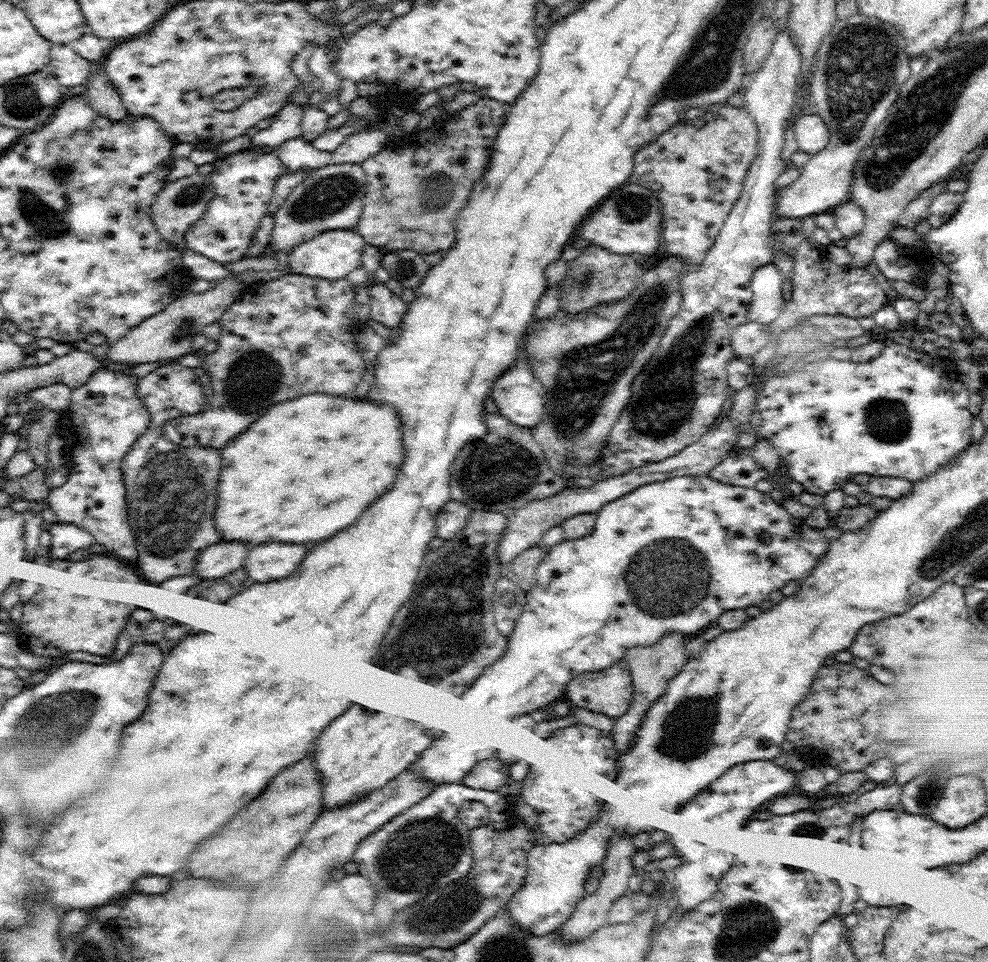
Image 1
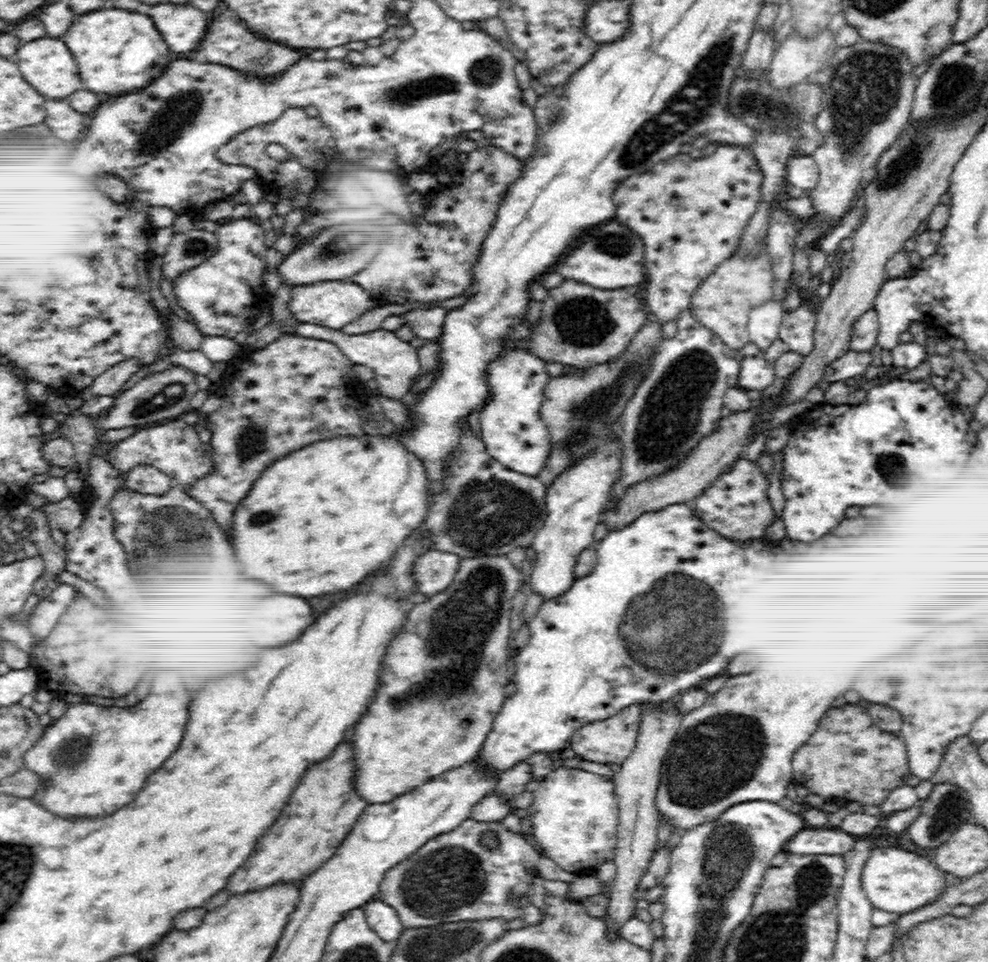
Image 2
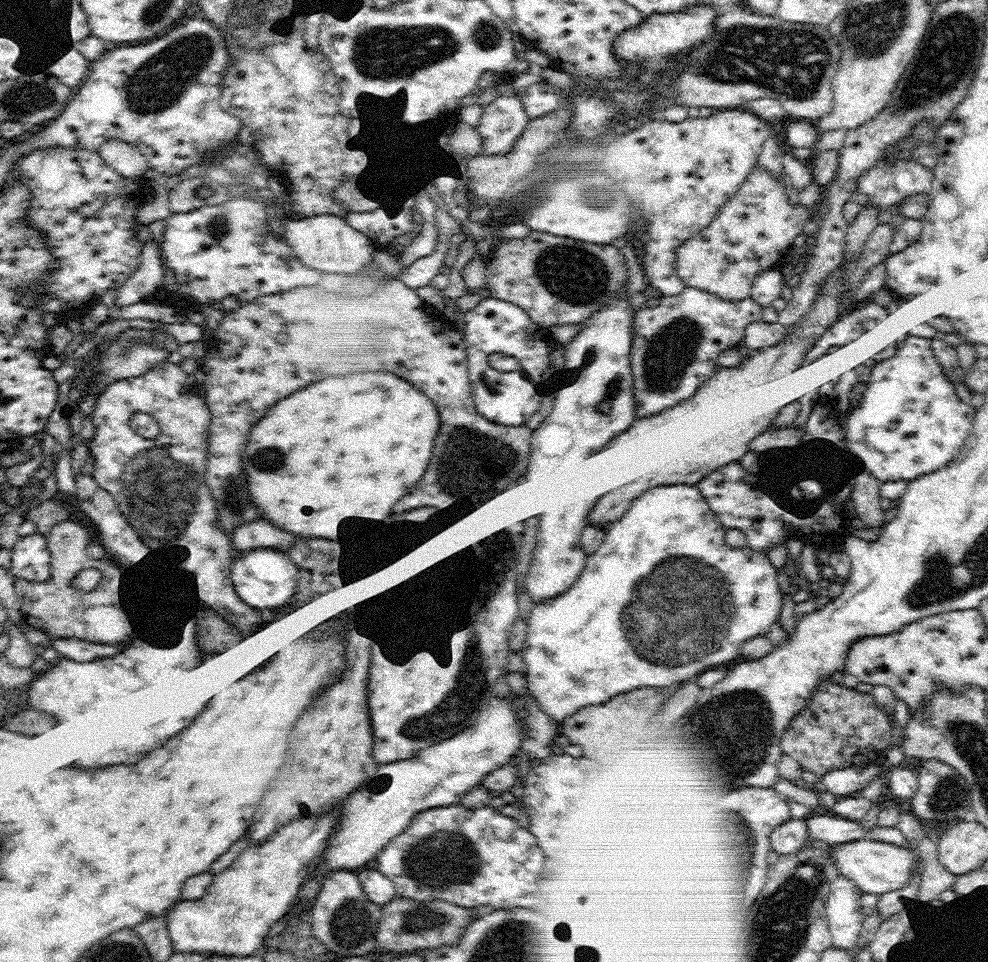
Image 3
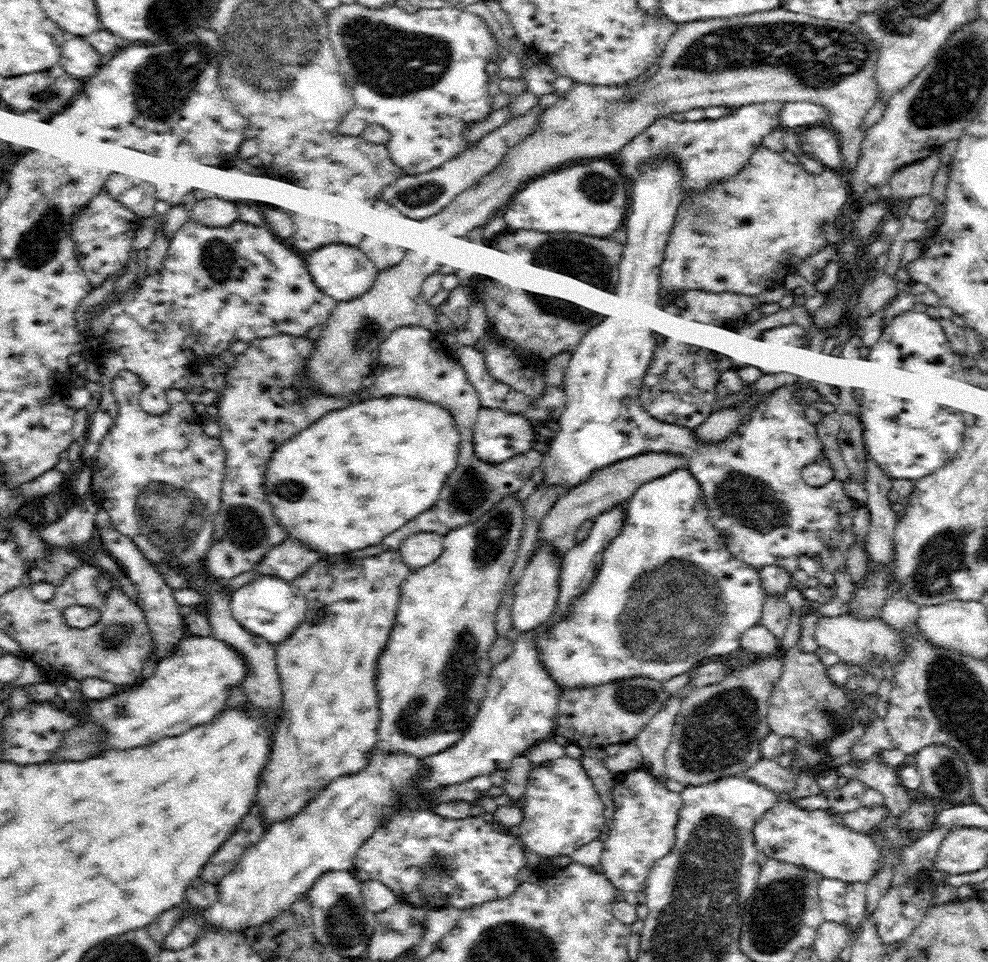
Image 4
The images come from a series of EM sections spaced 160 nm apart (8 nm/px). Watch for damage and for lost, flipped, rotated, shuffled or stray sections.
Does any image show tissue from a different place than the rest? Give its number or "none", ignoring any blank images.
none

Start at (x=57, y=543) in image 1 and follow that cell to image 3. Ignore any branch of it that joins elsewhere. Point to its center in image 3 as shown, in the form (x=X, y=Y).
(x=30, y=557)

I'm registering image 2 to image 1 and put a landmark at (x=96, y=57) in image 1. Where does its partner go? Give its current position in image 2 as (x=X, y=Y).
(x=85, y=115)

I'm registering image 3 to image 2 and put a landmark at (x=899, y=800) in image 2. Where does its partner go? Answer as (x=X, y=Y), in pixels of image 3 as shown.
(x=895, y=786)

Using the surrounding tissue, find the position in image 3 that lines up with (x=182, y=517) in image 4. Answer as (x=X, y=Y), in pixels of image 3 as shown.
(x=177, y=486)

